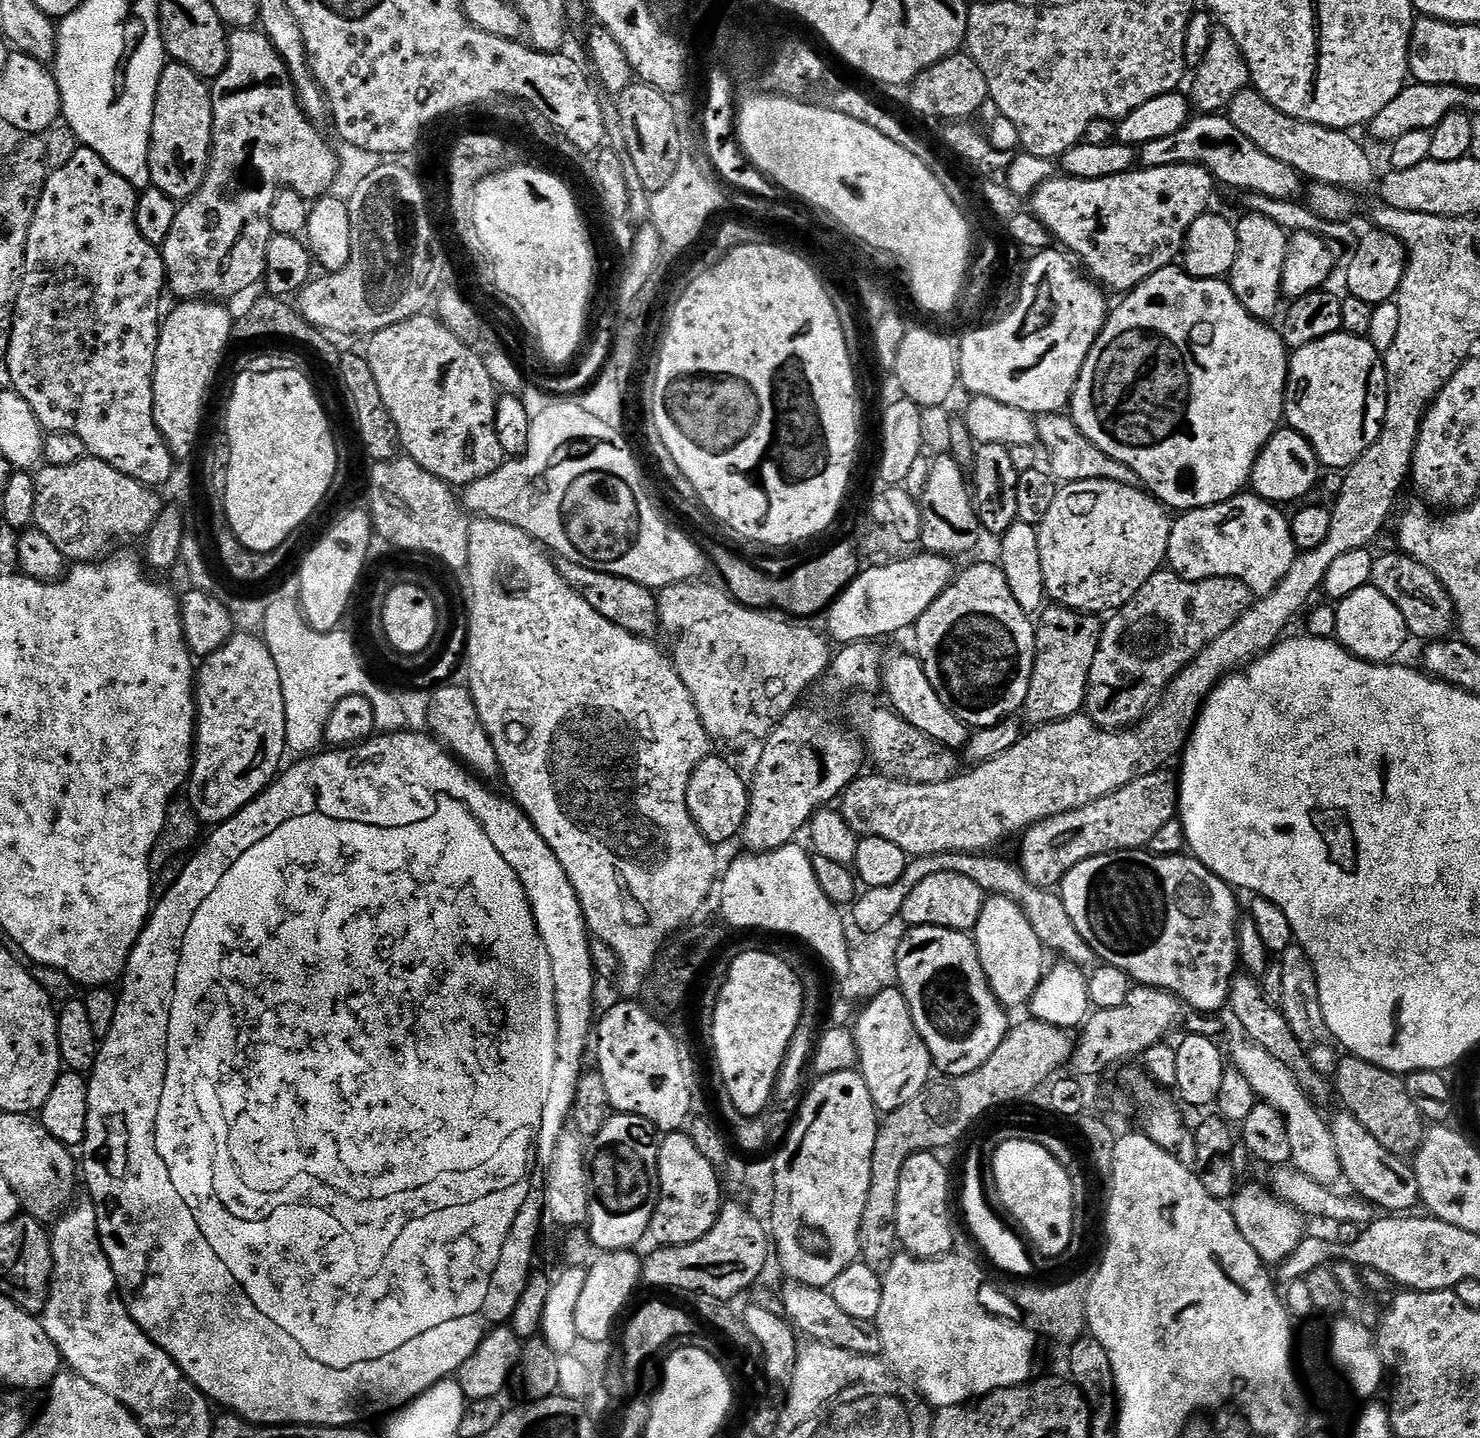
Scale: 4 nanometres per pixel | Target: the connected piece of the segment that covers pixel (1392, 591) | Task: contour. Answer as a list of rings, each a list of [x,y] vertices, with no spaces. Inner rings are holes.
[[[1397,552],[1375,557],[1372,564],[1372,584],[1402,611],[1411,637],[1417,637],[1423,642],[1435,642],[1451,635],[1450,617],[1455,617],[1455,604],[1439,578],[1412,556]]]

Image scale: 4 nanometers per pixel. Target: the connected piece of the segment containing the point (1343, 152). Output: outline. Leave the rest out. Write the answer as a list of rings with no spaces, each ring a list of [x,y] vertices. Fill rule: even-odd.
[[[1247,87],[1241,90],[1226,109],[1226,115],[1258,150],[1286,162],[1301,177],[1312,179],[1316,184],[1329,184],[1335,188],[1357,190],[1368,188],[1376,176],[1376,168],[1368,157],[1368,152],[1355,140],[1351,131],[1343,128],[1327,128],[1314,122],[1295,120],[1292,116],[1282,114],[1265,96]]]

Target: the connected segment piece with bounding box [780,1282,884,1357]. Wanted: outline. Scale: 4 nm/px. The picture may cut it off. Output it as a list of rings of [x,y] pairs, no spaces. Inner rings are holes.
[[[788,1282],[785,1285],[784,1293],[780,1296],[781,1302],[784,1303],[782,1312],[801,1337],[863,1356],[879,1357],[884,1352],[881,1332],[877,1330],[875,1321],[850,1317],[838,1306],[831,1291],[795,1282]]]

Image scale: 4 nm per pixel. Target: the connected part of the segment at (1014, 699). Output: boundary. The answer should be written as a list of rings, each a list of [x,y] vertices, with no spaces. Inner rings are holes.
[[[976,564],[966,569],[961,576],[959,573],[914,625],[915,651],[921,664],[933,681],[940,682],[944,676],[948,683],[947,695],[956,699],[956,715],[972,730],[1003,725],[1007,716],[1014,715],[1016,711],[1019,713],[1030,692],[1031,676],[1035,670],[1037,625],[1014,598],[1003,567],[993,564]]]

